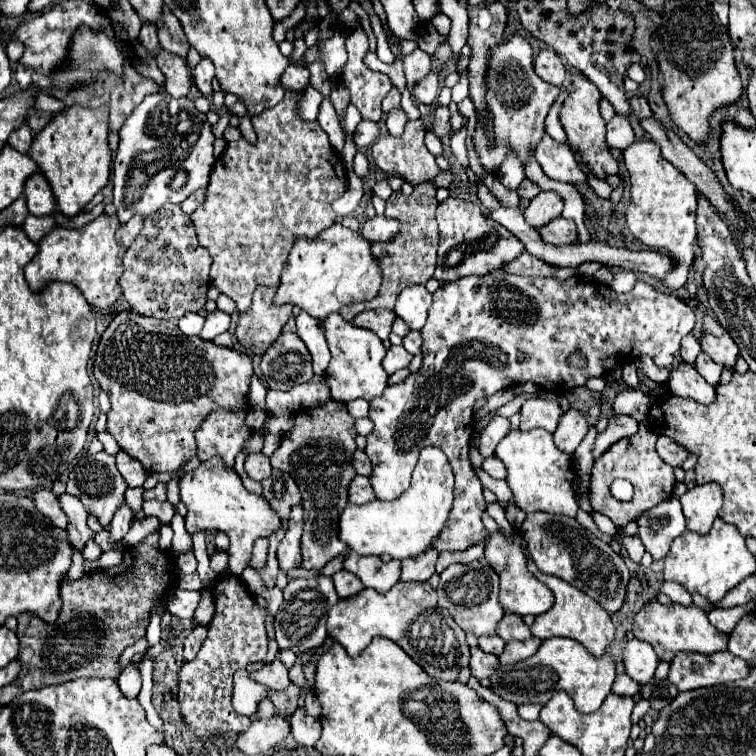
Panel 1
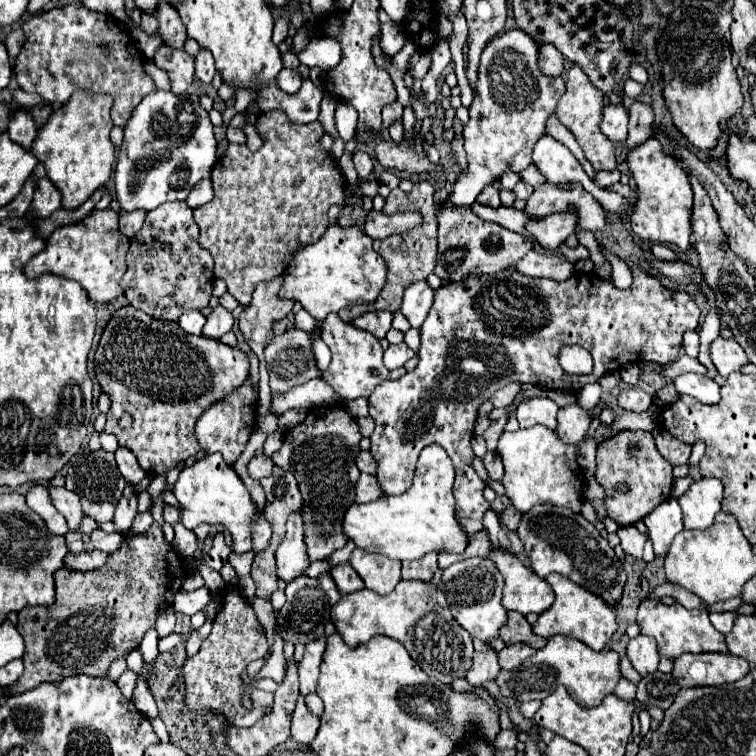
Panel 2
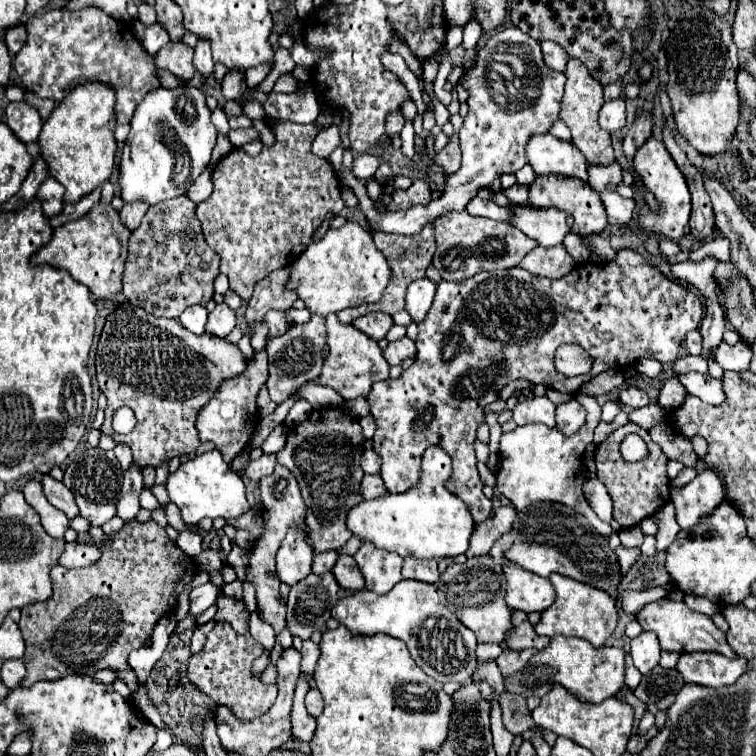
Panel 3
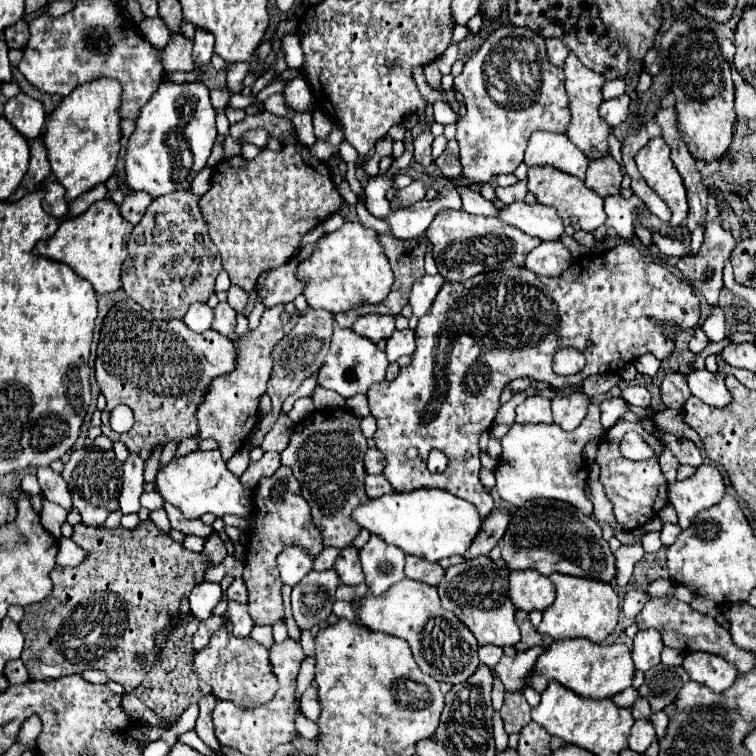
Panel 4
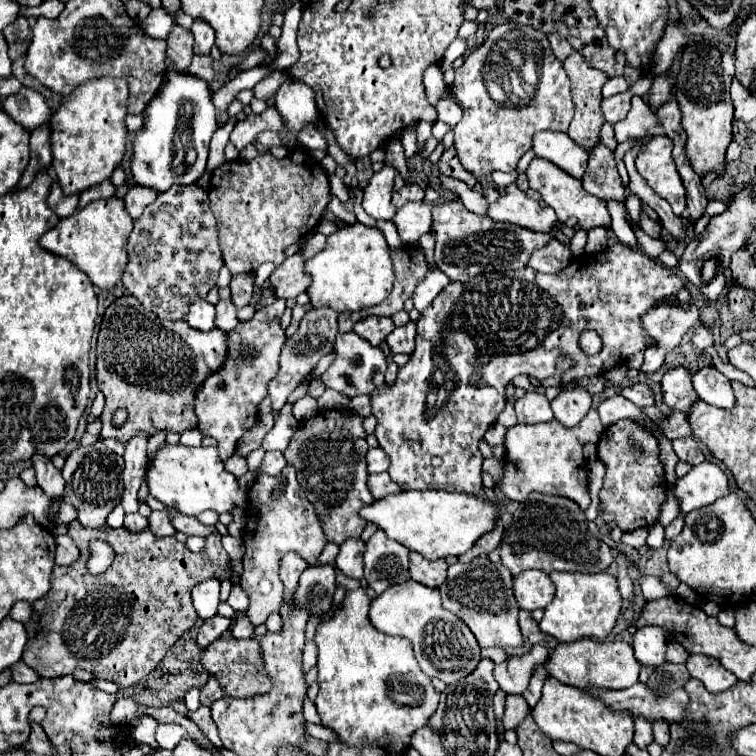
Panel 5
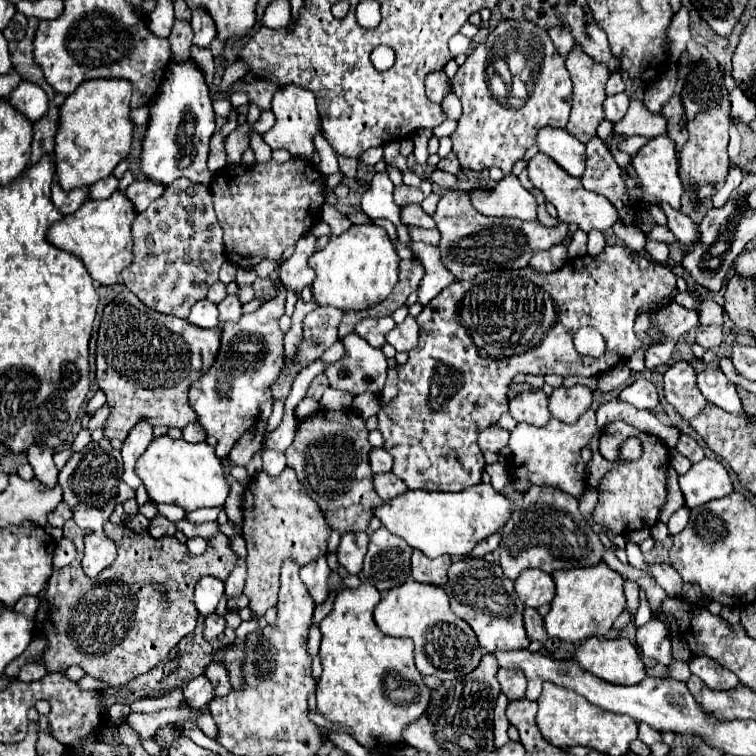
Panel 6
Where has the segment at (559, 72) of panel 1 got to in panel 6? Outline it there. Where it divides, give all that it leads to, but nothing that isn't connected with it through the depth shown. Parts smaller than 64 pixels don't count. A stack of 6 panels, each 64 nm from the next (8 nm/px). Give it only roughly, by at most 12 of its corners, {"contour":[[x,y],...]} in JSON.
{"contour":[[564,24],[550,28],[554,40],[562,56],[572,50],[574,38],[570,28]]}

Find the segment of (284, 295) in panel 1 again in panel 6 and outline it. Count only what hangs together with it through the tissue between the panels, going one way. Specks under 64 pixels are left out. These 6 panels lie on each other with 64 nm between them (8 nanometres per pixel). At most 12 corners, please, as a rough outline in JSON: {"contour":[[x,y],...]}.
{"contour":[[352,224],[312,254],[320,306],[366,310],[396,286],[386,230]]}

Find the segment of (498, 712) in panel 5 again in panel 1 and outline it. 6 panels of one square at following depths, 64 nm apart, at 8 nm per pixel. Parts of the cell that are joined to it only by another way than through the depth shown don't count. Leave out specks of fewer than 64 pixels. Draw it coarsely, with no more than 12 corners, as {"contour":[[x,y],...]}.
{"contour":[[470,650],[470,670],[476,680],[490,678],[498,666],[496,654]]}

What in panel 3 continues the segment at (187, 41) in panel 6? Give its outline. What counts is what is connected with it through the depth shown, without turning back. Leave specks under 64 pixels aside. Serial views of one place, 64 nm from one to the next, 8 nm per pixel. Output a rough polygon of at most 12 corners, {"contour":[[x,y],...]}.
{"contour":[[168,42],[154,58],[160,68],[188,82],[194,50]]}

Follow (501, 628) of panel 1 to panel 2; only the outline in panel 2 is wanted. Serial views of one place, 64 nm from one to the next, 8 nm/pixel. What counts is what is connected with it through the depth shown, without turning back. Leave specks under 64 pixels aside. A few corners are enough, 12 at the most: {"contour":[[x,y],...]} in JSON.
{"contour":[[508,612],[500,638],[510,644],[544,648],[546,638],[532,632],[526,616]]}

